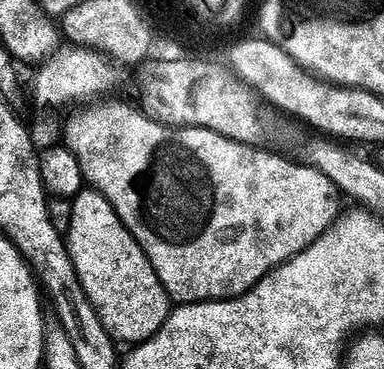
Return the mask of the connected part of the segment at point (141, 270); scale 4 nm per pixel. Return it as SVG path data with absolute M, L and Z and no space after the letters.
M83 190L72 201L72 218L64 239L70 249L70 257L76 266L76 274L100 318L100 322L108 330L115 341L122 340L126 346L137 346L150 340L161 330L164 322L170 317L172 301L166 287L160 282L152 262L148 262L146 249L141 248L136 238L124 226L124 222L116 214L116 210L104 198L104 194L93 190Z

